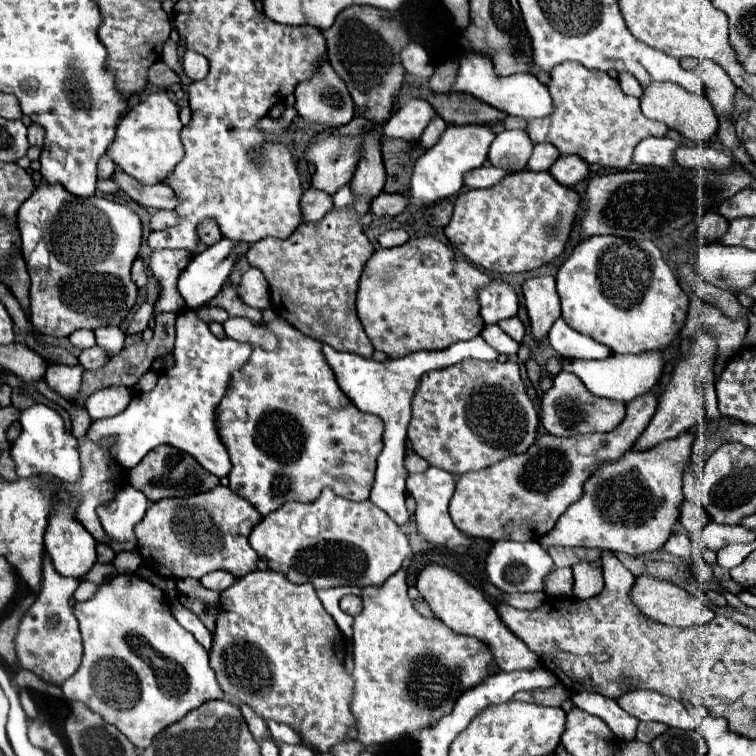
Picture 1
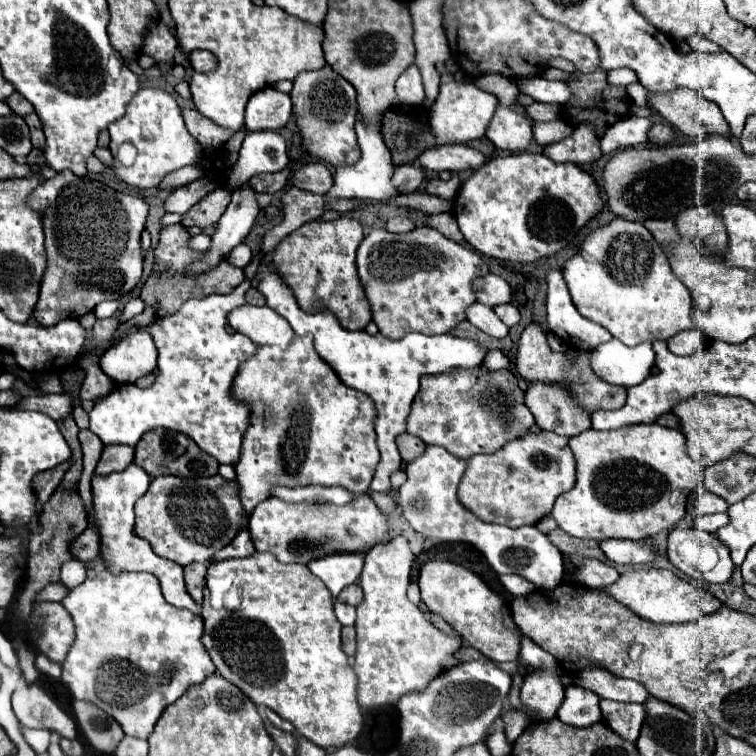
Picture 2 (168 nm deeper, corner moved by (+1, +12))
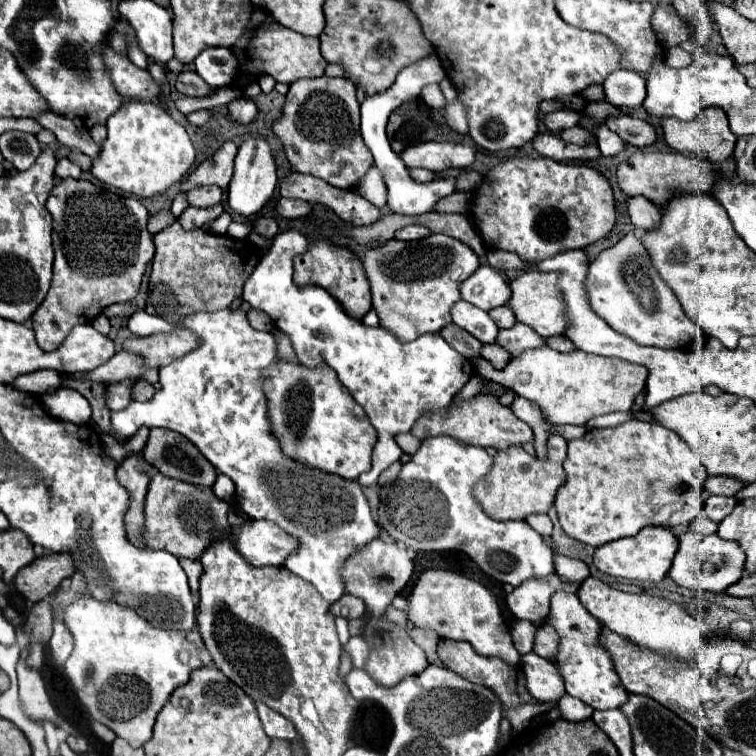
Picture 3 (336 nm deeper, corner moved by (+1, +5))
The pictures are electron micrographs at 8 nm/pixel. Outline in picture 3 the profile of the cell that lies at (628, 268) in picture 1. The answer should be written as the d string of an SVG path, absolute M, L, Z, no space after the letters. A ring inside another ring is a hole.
M628 233L622 241L602 251L590 263L586 287L592 309L608 321L612 329L636 339L638 343L662 349L680 349L688 347L700 331L700 327L688 319L672 289L652 267L652 261L636 233Z

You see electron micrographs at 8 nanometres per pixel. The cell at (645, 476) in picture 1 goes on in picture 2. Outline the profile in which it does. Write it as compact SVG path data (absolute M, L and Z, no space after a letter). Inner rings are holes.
M656 422L608 432L596 432L590 428L584 434L570 438L570 448L576 458L576 486L556 500L552 518L558 528L576 538L646 540L656 536L660 530L670 530L684 518L686 498L700 482L702 468L688 456L684 434Z

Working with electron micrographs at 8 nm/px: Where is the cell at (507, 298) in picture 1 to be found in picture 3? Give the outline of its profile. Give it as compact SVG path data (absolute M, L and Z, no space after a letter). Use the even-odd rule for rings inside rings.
M482 265L466 281L460 283L460 295L464 301L490 311L508 303L510 287L496 269Z

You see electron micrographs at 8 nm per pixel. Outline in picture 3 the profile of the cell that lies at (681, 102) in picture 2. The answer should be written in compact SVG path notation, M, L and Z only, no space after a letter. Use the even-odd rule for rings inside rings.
M706 107L700 111L700 115L692 121L678 121L678 119L662 119L664 139L666 145L672 147L678 153L694 153L710 163L724 163L728 157L732 157L736 147L736 135L728 127L728 117L720 107Z

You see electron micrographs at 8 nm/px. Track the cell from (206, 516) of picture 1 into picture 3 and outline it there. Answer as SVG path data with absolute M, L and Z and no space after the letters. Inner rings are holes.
M156 473L146 495L146 545L176 557L198 559L212 541L230 535L226 513L228 505L214 495L212 487L196 487Z

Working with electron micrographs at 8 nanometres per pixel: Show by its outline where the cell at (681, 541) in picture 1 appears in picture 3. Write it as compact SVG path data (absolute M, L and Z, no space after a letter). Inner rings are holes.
M686 531L678 537L678 551L670 567L670 577L674 583L694 591L714 591L720 593L728 589L732 583L742 579L746 555L736 541L728 541L714 535L698 535L694 531Z

